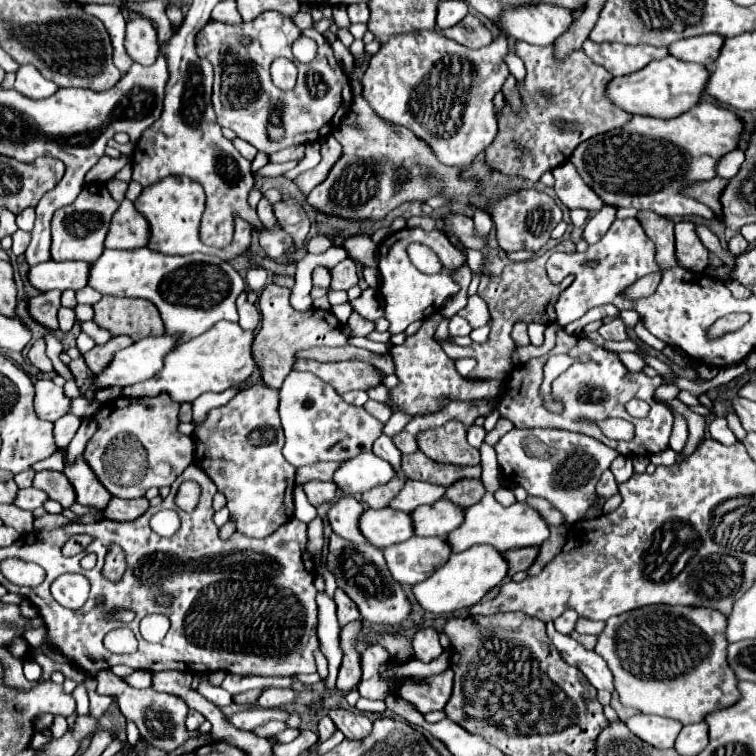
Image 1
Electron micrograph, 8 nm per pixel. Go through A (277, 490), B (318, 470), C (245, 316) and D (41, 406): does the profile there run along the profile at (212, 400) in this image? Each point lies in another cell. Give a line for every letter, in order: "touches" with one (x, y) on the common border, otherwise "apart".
A: touches (224, 404)
B: apart
C: apart
D: apart

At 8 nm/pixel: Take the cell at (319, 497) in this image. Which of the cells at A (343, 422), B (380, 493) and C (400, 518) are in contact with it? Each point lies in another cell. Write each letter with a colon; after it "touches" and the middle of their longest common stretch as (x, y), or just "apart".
A: apart
B: apart
C: apart

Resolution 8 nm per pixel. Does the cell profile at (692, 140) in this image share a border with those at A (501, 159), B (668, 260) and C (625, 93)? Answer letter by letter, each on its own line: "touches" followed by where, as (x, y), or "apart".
A: touches (598, 134)
B: touches (657, 214)
C: touches (667, 118)

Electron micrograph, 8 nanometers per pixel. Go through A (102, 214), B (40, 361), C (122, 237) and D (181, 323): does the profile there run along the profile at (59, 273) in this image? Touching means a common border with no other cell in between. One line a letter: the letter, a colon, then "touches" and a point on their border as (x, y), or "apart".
A: touches (70, 260)
B: apart
C: apart
D: touches (88, 273)

